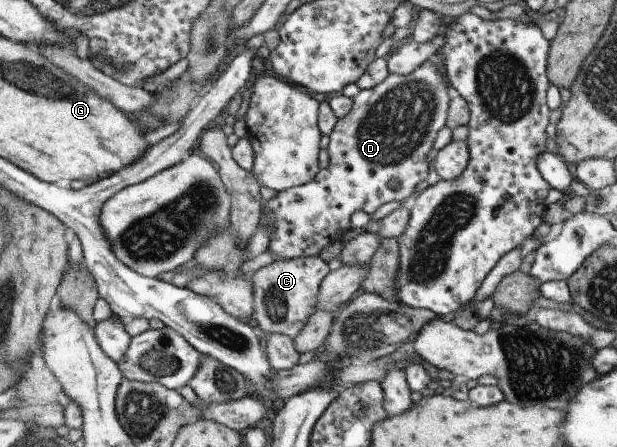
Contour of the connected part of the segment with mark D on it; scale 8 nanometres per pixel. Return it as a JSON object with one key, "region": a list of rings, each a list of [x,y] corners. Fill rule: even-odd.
{"region":[[[429,59],[411,75],[390,73],[383,83],[373,89],[363,90],[354,97],[351,113],[338,120],[337,127],[329,136],[326,147],[329,165],[309,183],[285,191],[265,202],[261,223],[271,229],[269,253],[282,260],[318,256],[323,247],[339,241],[342,233],[353,229],[353,213],[364,211],[373,215],[381,205],[389,201],[403,201],[417,194],[417,185],[425,181],[429,173],[429,151],[437,139],[437,133],[448,124],[452,84],[446,69],[439,62]],[[399,181],[401,187],[393,189],[391,183]]]}

